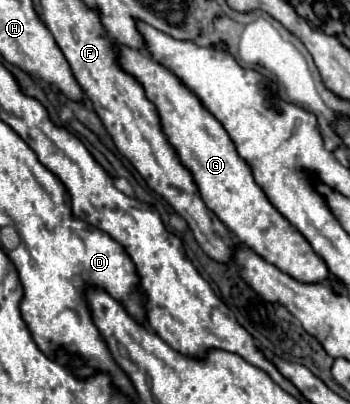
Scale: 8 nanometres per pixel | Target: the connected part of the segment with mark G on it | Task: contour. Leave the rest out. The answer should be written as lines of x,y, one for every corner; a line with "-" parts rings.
120,46
120,54
124,54
124,58
120,58
120,66
124,66
124,70
128,70
144,86
146,96
158,108
162,128
184,166
188,166
192,172
206,206
226,224
238,242
298,282
328,282
330,272
326,262
312,250
308,240
272,206
272,202
256,184
248,162
238,156
234,142
228,138
228,132
202,106
200,98
196,98
196,94
192,94
170,70
154,62
144,50

